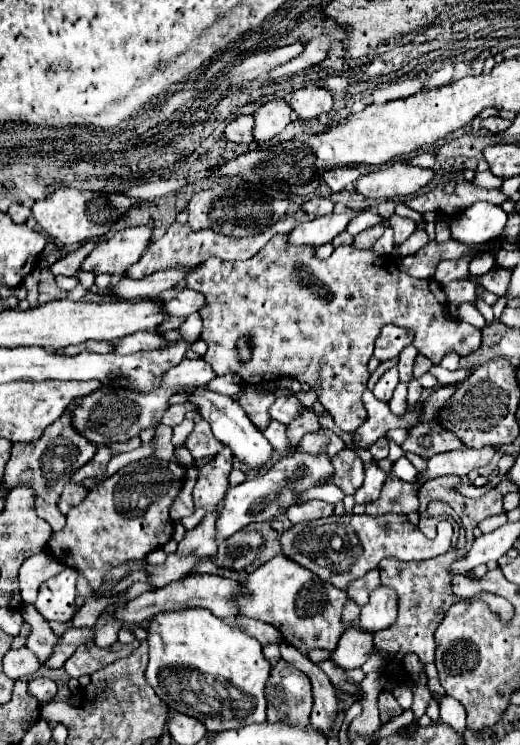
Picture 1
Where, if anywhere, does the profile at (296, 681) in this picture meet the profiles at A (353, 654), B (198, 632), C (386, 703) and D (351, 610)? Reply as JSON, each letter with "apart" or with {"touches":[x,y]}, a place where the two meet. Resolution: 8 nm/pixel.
{"A":"apart","B":{"touches":[264,694]},"C":"apart","D":"apart"}

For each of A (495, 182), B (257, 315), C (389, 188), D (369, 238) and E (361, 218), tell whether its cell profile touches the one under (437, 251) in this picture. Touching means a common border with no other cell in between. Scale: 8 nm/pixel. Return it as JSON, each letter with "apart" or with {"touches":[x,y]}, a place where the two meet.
{"A":"apart","B":{"touches":[410,274]},"C":"apart","D":"apart","E":"apart"}

